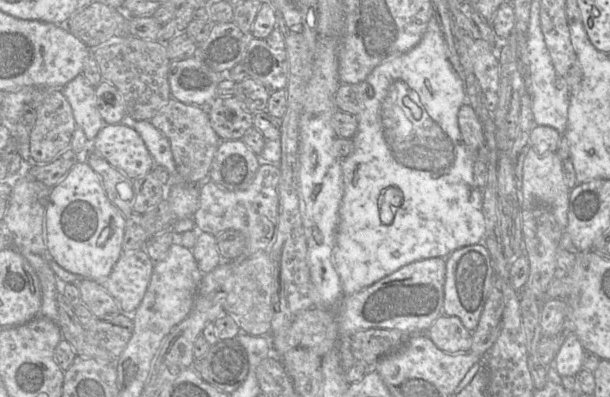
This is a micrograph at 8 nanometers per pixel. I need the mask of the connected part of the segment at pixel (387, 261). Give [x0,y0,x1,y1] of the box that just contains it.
[333,18,485,295]

